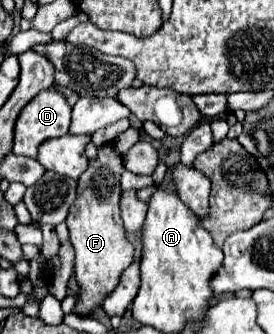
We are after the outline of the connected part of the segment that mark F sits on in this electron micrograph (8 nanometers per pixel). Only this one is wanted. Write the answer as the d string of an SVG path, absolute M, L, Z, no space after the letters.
M113 145L99 147L99 159L91 161L89 169L81 175L79 197L67 215L69 237L75 247L73 273L79 285L79 299L75 303L75 313L83 317L91 315L97 307L101 307L103 299L119 285L121 273L133 261L133 245L125 237L125 227L119 215L121 169L123 161L113 149Z

